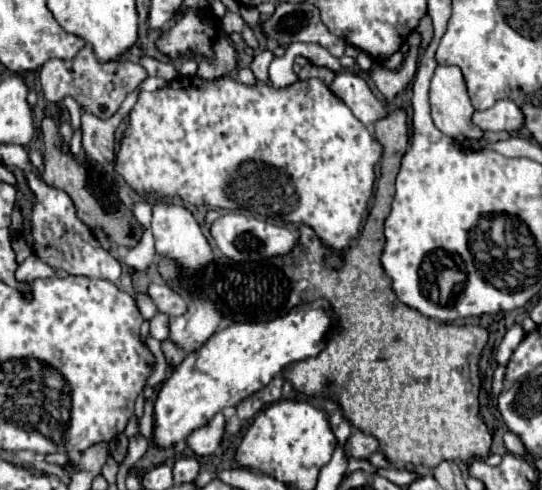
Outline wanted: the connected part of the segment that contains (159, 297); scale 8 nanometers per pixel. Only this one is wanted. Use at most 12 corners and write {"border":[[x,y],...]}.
{"border":[[149,284],[147,296],[169,318],[187,302],[165,284]]}

